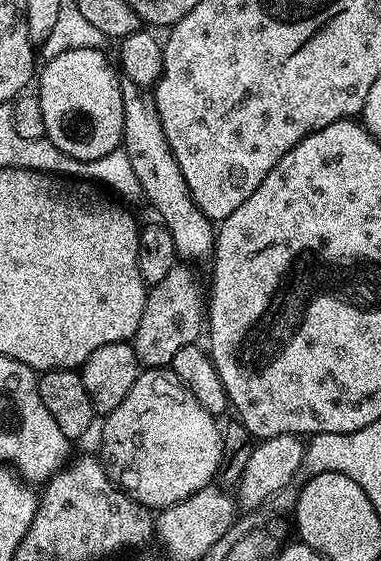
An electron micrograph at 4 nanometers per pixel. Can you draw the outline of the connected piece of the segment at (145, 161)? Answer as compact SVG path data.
M125 78L120 79L120 90L124 102L124 134L121 148L132 161L136 178L140 178L142 196L150 199L158 211L157 217L165 224L168 234L172 234L179 257L209 257L214 251L215 225L190 197L188 182L184 182L184 174L180 174L180 166L168 146L168 140L164 138L164 128L160 126L160 114L156 110L153 91Z

